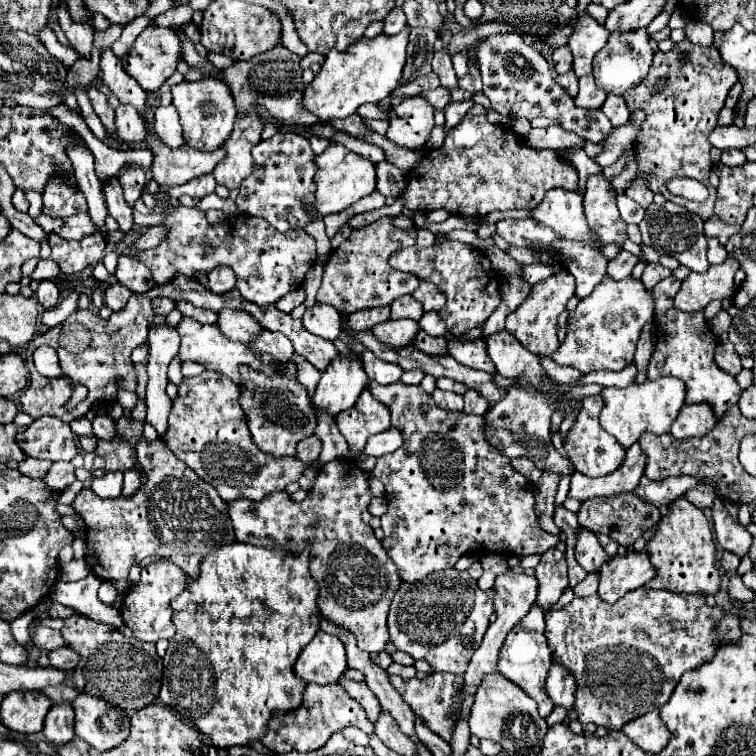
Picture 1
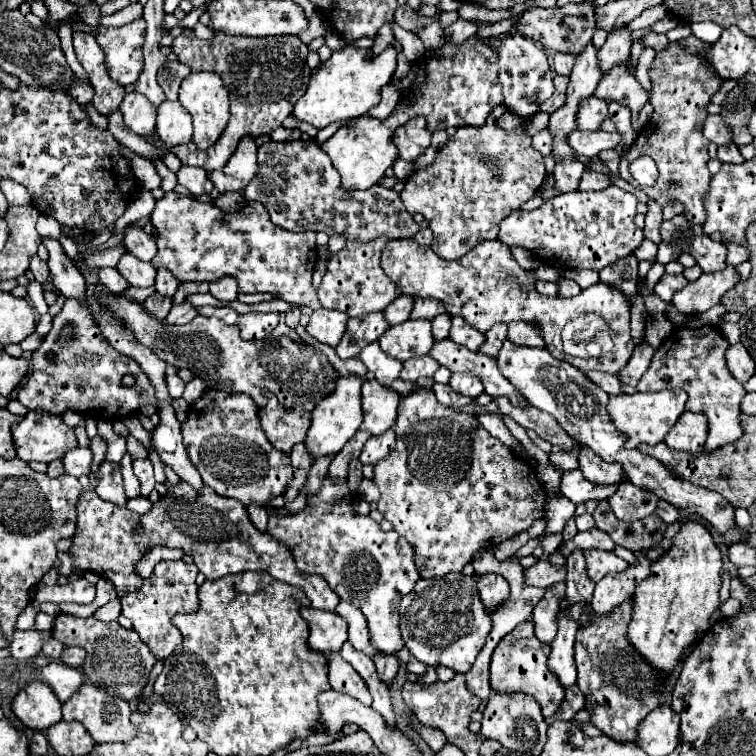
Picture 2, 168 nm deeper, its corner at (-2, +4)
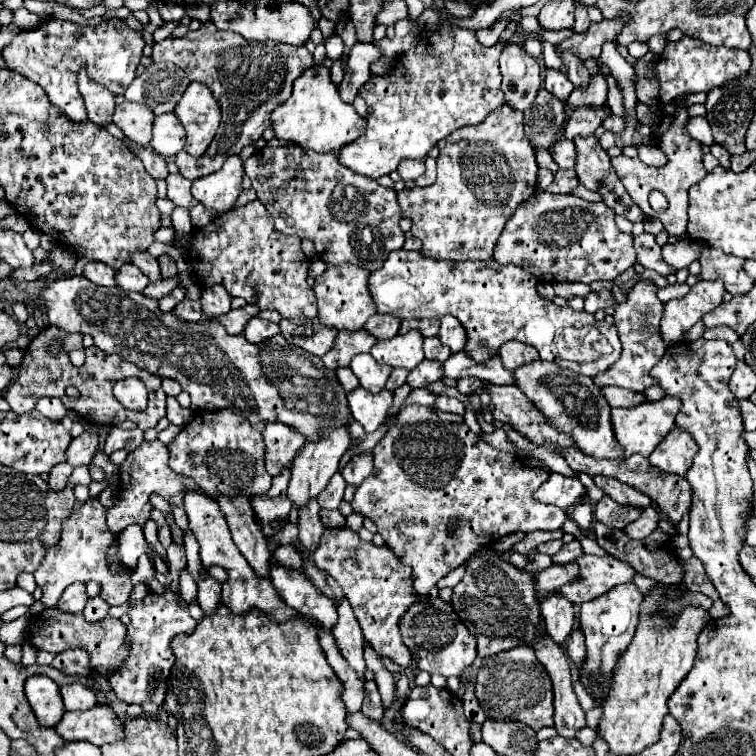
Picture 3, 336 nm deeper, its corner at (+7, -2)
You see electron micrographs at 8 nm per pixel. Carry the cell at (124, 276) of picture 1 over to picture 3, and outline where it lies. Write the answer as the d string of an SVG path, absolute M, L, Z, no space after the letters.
M123 264L115 272L115 280L117 280L117 286L127 292L141 292L149 284L149 278L143 276L143 272L133 264Z

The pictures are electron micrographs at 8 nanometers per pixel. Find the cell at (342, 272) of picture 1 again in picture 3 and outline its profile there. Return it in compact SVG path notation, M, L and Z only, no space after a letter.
M327 264L325 272L315 278L315 296L317 296L317 306L319 306L319 320L323 324L333 326L333 328L345 328L345 330L359 330L365 326L369 316L375 314L377 306L371 298L369 286L367 286L369 272L361 266L355 264Z

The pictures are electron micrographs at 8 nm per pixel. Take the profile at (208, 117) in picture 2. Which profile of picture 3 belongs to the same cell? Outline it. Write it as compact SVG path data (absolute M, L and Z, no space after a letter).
M191 82L175 106L175 116L187 132L185 150L191 156L201 156L221 122L219 102L211 96L211 90L205 84Z

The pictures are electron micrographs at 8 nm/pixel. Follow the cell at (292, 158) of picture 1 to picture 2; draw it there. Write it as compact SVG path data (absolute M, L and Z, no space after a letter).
M288 140L288 142L266 142L258 148L258 172L252 182L244 188L246 200L258 200L270 212L270 218L276 226L282 226L290 232L326 232L328 236L342 234L346 240L370 242L372 238L388 236L396 238L412 238L420 226L412 220L412 214L404 210L400 202L400 194L394 188L372 186L368 190L344 190L340 186L340 174L332 166L328 154L314 140Z

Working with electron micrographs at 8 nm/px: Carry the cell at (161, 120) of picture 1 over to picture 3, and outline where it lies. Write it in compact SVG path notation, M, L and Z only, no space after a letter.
M159 114L153 122L153 138L151 146L165 158L173 158L177 152L183 150L185 132L175 114Z

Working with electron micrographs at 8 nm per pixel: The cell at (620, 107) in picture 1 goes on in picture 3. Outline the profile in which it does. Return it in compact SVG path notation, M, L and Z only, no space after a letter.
M611 114L609 118L605 118L603 120L603 128L605 130L611 130L613 134L619 134L619 132L623 132L623 118L621 116L615 116L615 114Z

